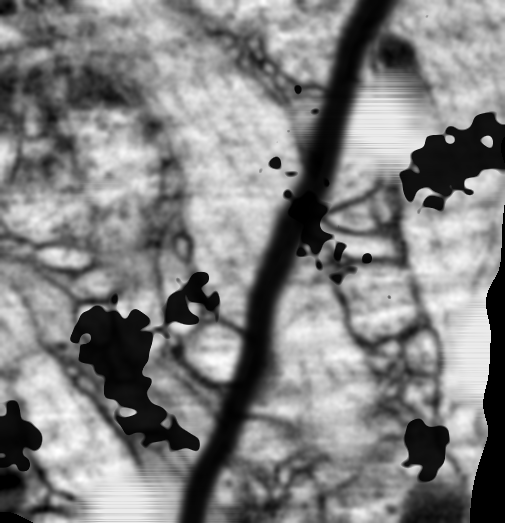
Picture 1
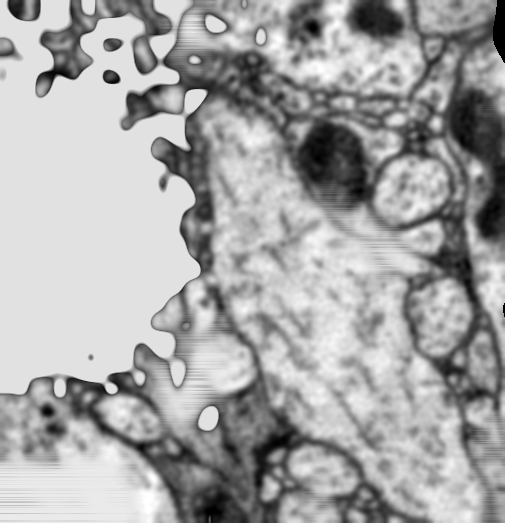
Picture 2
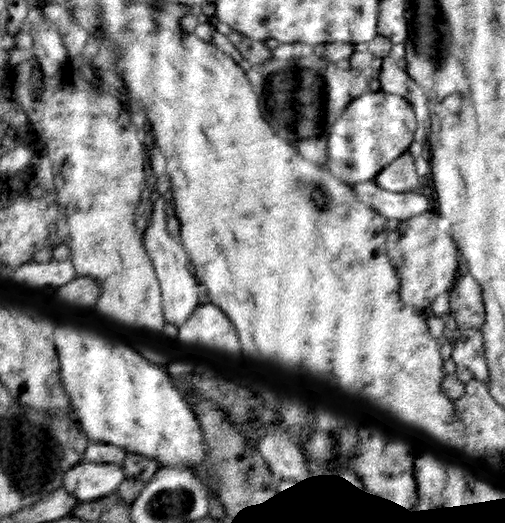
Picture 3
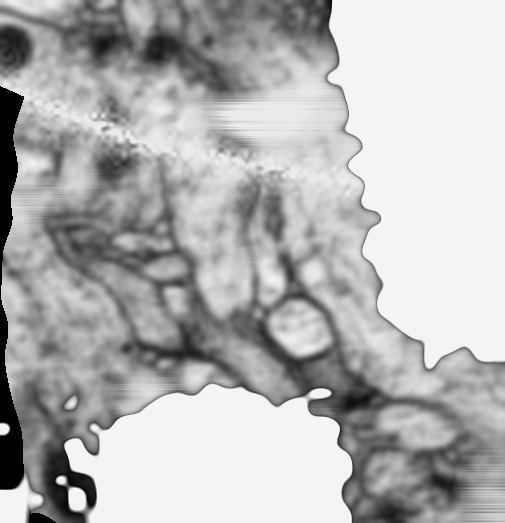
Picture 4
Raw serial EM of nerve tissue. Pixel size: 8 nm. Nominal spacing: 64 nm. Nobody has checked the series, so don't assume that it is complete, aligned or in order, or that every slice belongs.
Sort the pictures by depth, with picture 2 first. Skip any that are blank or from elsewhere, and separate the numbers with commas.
2, 4, 3, 1

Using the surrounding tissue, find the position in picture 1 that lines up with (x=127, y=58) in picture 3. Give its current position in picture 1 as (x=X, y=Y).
(x=162, y=77)

